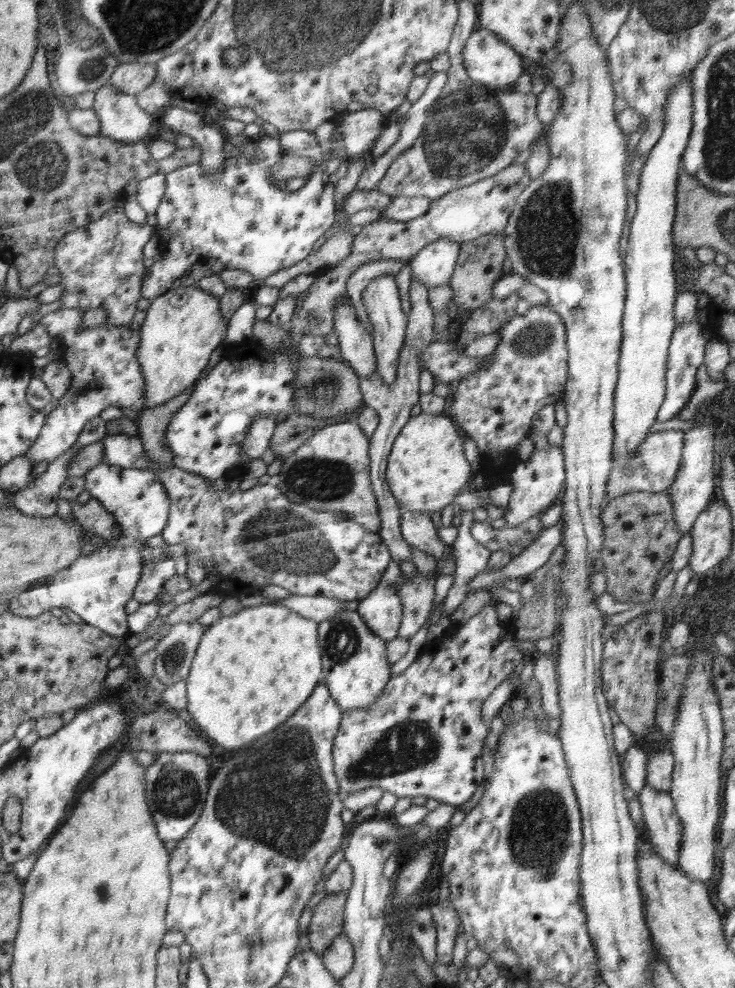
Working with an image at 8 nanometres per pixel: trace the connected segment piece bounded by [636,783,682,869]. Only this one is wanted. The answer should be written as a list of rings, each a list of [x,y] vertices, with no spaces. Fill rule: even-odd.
[[[645,783],[636,794],[636,798],[640,802],[650,842],[654,845],[658,857],[678,869],[682,824],[676,814],[670,793],[658,791],[652,785]]]

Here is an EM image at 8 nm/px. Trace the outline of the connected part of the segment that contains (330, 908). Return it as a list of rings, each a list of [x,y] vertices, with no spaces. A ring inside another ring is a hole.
[[[340,891],[327,895],[313,908],[307,936],[316,955],[322,956],[335,938],[341,936],[346,901],[347,892]]]

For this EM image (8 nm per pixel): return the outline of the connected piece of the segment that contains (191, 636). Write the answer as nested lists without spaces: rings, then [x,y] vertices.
[[[181,622],[170,630],[156,646],[155,675],[164,686],[188,678],[191,662],[206,627],[194,622]]]

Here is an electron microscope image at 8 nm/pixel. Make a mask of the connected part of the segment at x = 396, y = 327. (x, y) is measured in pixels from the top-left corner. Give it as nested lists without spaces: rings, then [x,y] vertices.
[[[382,274],[372,280],[361,294],[364,308],[368,318],[373,325],[373,345],[375,357],[377,358],[376,374],[382,378],[384,384],[394,384],[398,374],[398,356],[403,348],[404,337],[406,336],[407,314],[402,311],[400,296],[396,286],[394,275]]]

